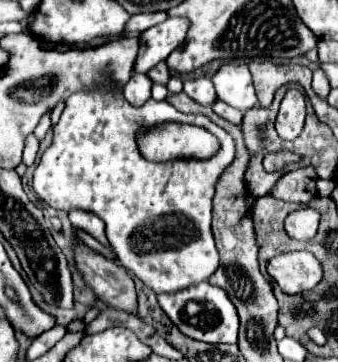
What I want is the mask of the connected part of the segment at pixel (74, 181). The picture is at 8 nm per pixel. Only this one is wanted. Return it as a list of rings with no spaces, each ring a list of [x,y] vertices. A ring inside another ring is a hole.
[[[111,89],[79,91],[65,105],[53,143],[35,169],[33,189],[55,209],[83,209],[97,215],[107,227],[107,239],[121,265],[157,295],[175,293],[207,281],[219,265],[211,233],[211,201],[219,175],[233,159],[233,137],[205,115],[181,113],[167,101],[133,107]],[[163,121],[193,123],[211,131],[221,143],[219,153],[207,161],[147,161],[137,149],[135,135],[141,127]]]

